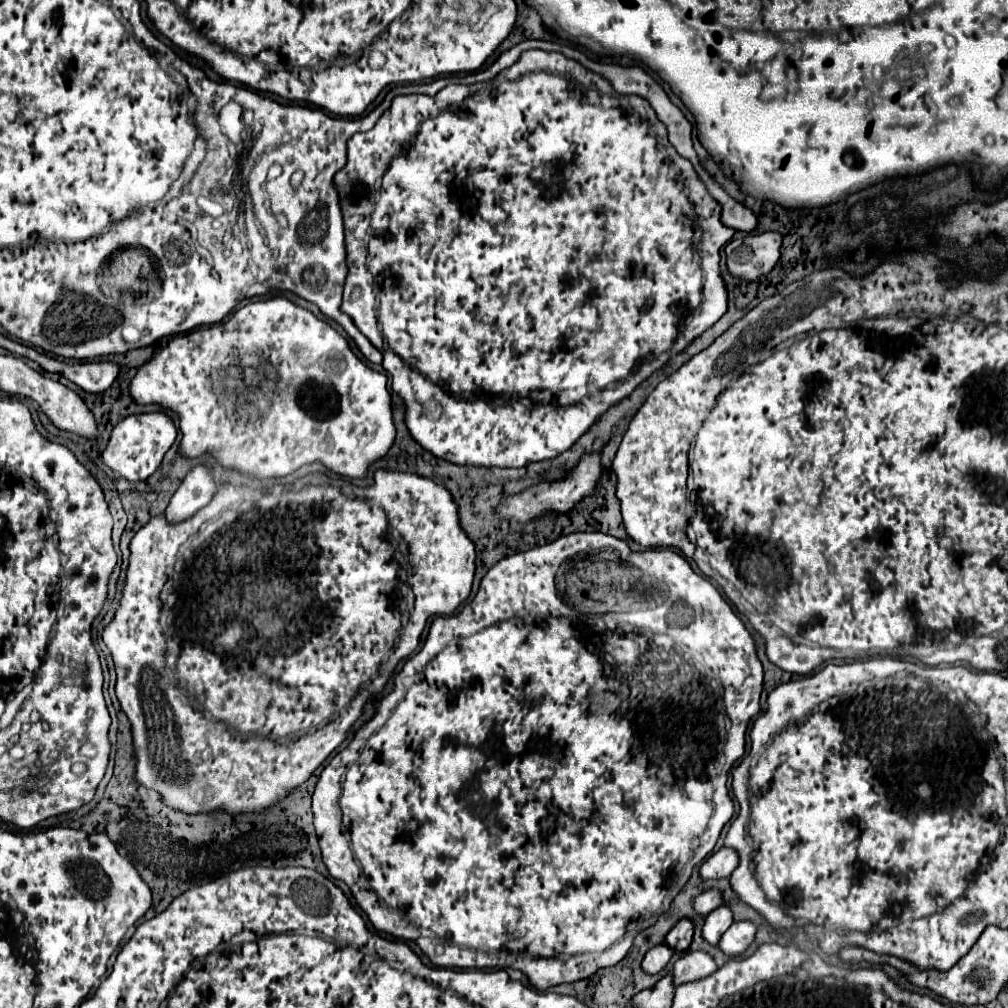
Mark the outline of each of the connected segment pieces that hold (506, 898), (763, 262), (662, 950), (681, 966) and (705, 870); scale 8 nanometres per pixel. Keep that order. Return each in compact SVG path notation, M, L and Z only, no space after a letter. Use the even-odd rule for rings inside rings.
M576 532L576 534L568 534L568 536L562 536L562 538L558 538L558 540L554 540L554 542L550 542L550 544L544 544L544 546L538 546L538 548L530 548L530 550L526 550L526 552L518 552L518 554L514 554L514 556L506 556L506 558L502 558L502 560L500 560L500 562L498 562L498 564L496 564L496 566L494 566L494 568L490 568L490 570L488 570L488 574L486 574L486 576L484 576L484 578L482 578L482 582L480 582L480 590L478 590L478 594L476 594L476 596L474 596L474 600L472 600L472 602L470 602L470 604L466 604L466 606L464 606L464 608L462 608L462 610L460 610L460 612L458 612L458 614L456 614L456 616L446 616L446 618L444 618L444 616L436 616L436 618L434 618L434 620L432 620L432 626L430 626L430 632L428 632L428 638L426 638L426 642L424 642L424 646L422 646L422 650L420 650L420 654L418 654L418 656L414 656L414 658L410 658L410 660L408 660L408 662L406 662L406 664L404 664L404 668L402 668L402 672L400 672L400 674L398 674L398 676L396 676L396 680L394 680L394 684L396 684L396 688L394 688L394 692L391 692L391 693L389 693L389 694L388 694L388 695L387 695L387 696L386 696L386 698L384 698L384 700L382 700L382 702L380 702L380 704L378 704L378 714L376 714L376 716L374 716L374 718L372 718L372 720L370 720L370 722L368 722L368 724L366 724L366 726L362 726L362 728L360 728L360 730L358 730L358 732L356 732L356 736L354 736L354 740L352 740L352 742L350 742L350 744L348 744L348 746L346 746L346 748L344 748L344 750L342 750L342 752L338 752L338 754L336 754L336 756L334 756L334 758L332 758L332 760L330 760L330 764L328 764L328 766L326 766L326 768L324 768L324 770L322 770L322 774L320 774L320 780L318 780L318 784L316 784L316 790L314 790L314 796L312 796L312 812L314 812L314 826L316 826L316 834L318 834L318 840L320 840L320 850L322 850L322 860L324 860L324 864L326 864L326 868L328 868L328 872L330 872L330 876L332 876L332 878L336 878L336 880L342 880L342 882L346 882L346 884L348 884L348 888L350 888L350 890L352 890L352 894L354 894L354 898L356 898L356 902L358 902L358 904L360 904L360 908L362 908L362 910L364 910L364 912L366 912L366 914L368 914L368 918L370 918L370 922L372 922L372 924L374 924L374 928L376 928L376 930L380 930L380 932L388 932L388 934L392 934L392 936L396 936L396 938L400 938L400 940L412 940L412 942L416 942L416 944L418 944L418 946L420 946L420 950L422 950L422 952L424 952L424 954L426 954L426 956L428 956L428 958L430 958L430 960L432 960L432 964L436 964L436 966L444 966L444 968L508 968L508 966L512 966L512 968L516 968L516 970L522 970L522 972L524 972L524 974L526 974L526 976L528 976L528 978L530 978L530 982L532 982L532 984L534 984L534 986L536 986L536 988L538 988L538 990L546 990L546 988L550 988L550 986L556 986L556 984L564 984L564 982L576 982L576 980L582 980L582 978L590 978L590 976L592 976L592 974L596 974L596 972L598 972L598 970L600 970L600 968L608 968L608 966L614 966L614 964L618 964L618 962L620 962L620 960L622 960L622 958L624 958L624 956L626 956L626 954L628 954L628 950L630 950L630 948L632 948L632 942L634 942L634 936L636 936L636 934L638 934L638 932L634 932L634 931L641 931L641 930L645 930L645 929L646 929L646 928L648 928L648 927L649 927L649 926L651 926L651 925L653 925L653 923L654 923L654 921L655 921L655 918L654 918L654 914L656 914L656 912L658 912L658 910L660 910L660 908L662 908L662 912L660 912L660 914L658 914L658 916L660 916L660 915L661 915L661 914L663 914L663 913L665 913L665 912L667 912L667 911L668 911L668 909L669 909L669 905L670 905L670 904L664 904L664 906L662 906L662 902L664 902L664 898L666 898L666 894L668 894L668 888L669 888L669 887L670 887L670 885L669 885L669 884L671 884L671 883L670 883L670 882L671 882L671 878L670 878L670 877L672 877L672 876L680 876L680 874L684 874L684 872L682 872L682 870L684 870L684 868L686 868L686 864L688 864L688 860L690 860L690 858L692 858L692 856L694 856L694 850L696 850L696 848L698 848L698 844L700 844L700 848L698 848L698 852L696 852L696 856L694 856L694 858L692 858L692 860L696 860L696 864L698 864L698 862L702 862L702 861L703 861L703 860L704 860L704 859L705 859L705 858L706 858L706 857L707 857L707 855L708 855L708 852L712 852L712 848L714 848L714 844L716 844L716 840L718 840L718 838L719 838L719 836L720 836L720 832L722 832L722 828L724 828L724 824L726 824L726 822L728 822L728 820L730 820L730 818L732 818L732 814L734 814L734 804L730 804L730 802L732 802L732 800L728 800L728 798L730 798L730 796L728 796L728 788L726 788L726 780L728 780L728 772L730 772L730 768L732 768L732 766L734 766L734 762L736 762L736 760L740 760L740 758L742 758L742 756L744 756L744 750L746 750L746 740L744 740L744 734L746 734L746 726L748 726L748 720L750 720L750 718L752 718L752 716L754 716L754 714L758 714L758 712L760 712L760 694L762 694L762 688L764 688L764 672L762 672L762 662L760 662L760 658L758 658L758 652L756 652L756 642L754 642L754 638L752 638L752 634L750 634L750 632L748 632L748 630L746 630L746 626L744 626L744 622L742 622L742 620L740 620L740 618L738 618L738 616L736 616L736 612L734 612L734 608L732 608L732 606L730 606L730 604L728 604L728 602L726 602L726 600L724 600L724 598L722 598L722 594L720 594L720 592L718 592L718 590L716 590L716 588L714 588L714 586L712 586L712 584L710 584L710 582L708 582L708 580L706 580L706 578L702 578L702 576L698 576L698 574L696 574L696 572L694 572L694 570L692 570L692 568L690 568L690 564L688 564L688 562L686 562L686 560L684 560L684 558L682 558L682 556L680 556L680 554L676 554L676 552L672 552L672 550L668 550L668 548L662 548L662 550L644 550L644 552L630 552L630 554L628 554L628 556L626 556L626 560L630 560L630 564L636 564L636 568L640 568L640 570L642 570L642 572L644 572L644 574L648 574L648 576L654 576L654 578L656 578L656 580L658 580L658 582L662 582L662 584L666 584L666 588L668 588L668 594L664 594L664 600L662 600L662 604L658 604L658 606L656 606L656 608L652 608L652 610L640 610L640 612L626 612L626 614L616 614L616 612L608 612L608 614L602 614L602 616L596 616L596 614L594 614L594 616L592 616L592 614L582 614L582 616L580 616L580 612L576 612L576 610L574 610L574 608L570 608L570 606L566 606L566 604L564 604L564 602L562 602L562 600L560 600L560 598L558 598L558 592L556 592L556 584L554 584L554 576L556 576L556 572L558 572L558 568L560 568L560 564L562 564L562 562L564 562L564 560L568 560L568 558L570 558L570 556L574 556L574 554L578 554L578 552L580 552L580 550L602 550L602 548L614 548L614 550L620 550L620 544L622 544L622 542L618 542L618 538L614 538L614 536L608 536L608 534L602 534L602 532ZM552 746L562 746L562 750L560 750L560 754L556 754L556 748L554 748L554 750L552 750ZM518 756L520 756L520 764L518 764L518 772L516 772L516 766L510 766L510 764L512 764L512 762L514 762L514 760L516 760L516 758L518 758Z
M780 232L746 234L742 238L734 238L726 246L728 270L738 278L758 280L774 268L774 264L780 258L780 248Z
M658 944L656 948L650 948L650 950L646 952L644 960L642 960L644 972L648 972L648 974L658 974L658 972L668 964L668 960L672 958L672 954L674 954L674 950L668 948L668 944Z
M694 950L684 954L680 960L674 962L672 974L674 974L674 984L680 986L684 982L692 982L692 980L700 980L712 972L716 972L716 962L714 958L704 952L704 950Z
M720 848L718 852L714 852L700 868L700 874L704 878L726 878L734 872L736 864L740 862L740 856L736 856L734 848Z

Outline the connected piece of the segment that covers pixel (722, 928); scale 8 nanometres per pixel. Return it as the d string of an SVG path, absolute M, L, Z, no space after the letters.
M722 904L720 908L716 908L714 912L710 912L706 916L706 924L704 924L704 932L702 932L704 940L708 940L710 944L718 944L722 934L730 928L732 922L734 922L732 910L726 904Z

